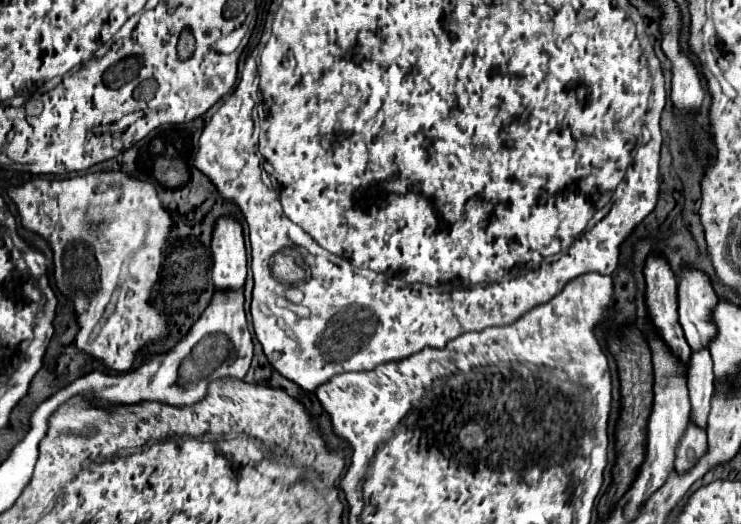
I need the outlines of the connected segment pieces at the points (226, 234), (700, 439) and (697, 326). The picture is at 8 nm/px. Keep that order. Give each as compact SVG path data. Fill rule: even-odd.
M223 216L213 230L213 286L215 292L239 290L247 278L247 254L243 242L243 230L237 220Z
M689 424L677 448L677 462L675 462L677 472L679 474L689 472L689 468L697 464L697 460L705 454L705 450L707 450L707 434L701 428Z
M693 268L681 270L679 280L679 322L687 344L693 352L707 348L717 334L713 310L719 298L711 288L709 278Z

